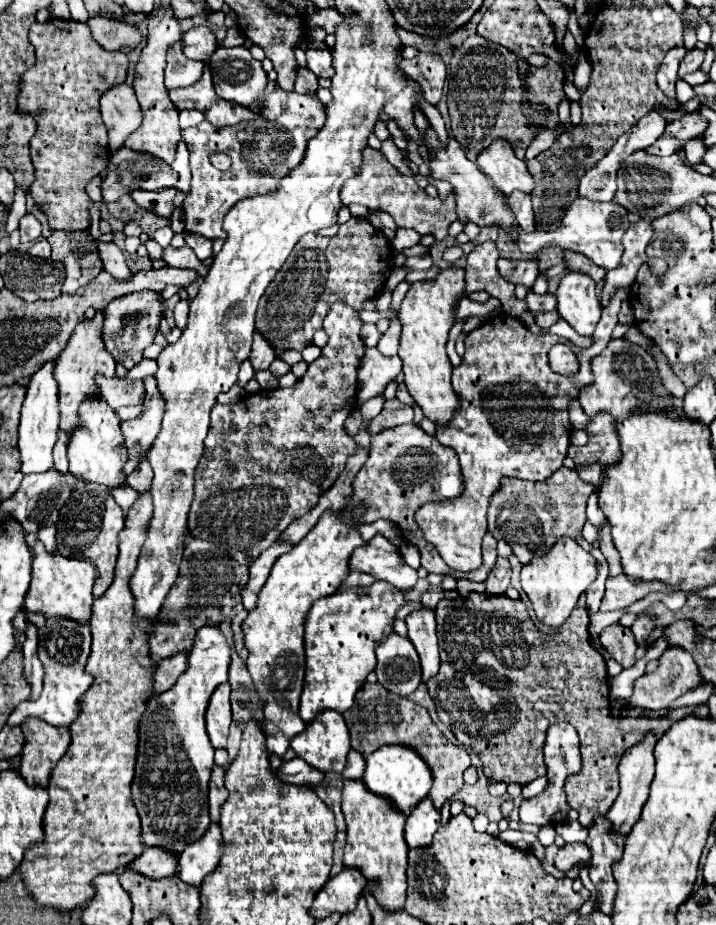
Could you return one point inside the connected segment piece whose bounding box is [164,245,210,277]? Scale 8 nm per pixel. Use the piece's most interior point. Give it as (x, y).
(184, 257)

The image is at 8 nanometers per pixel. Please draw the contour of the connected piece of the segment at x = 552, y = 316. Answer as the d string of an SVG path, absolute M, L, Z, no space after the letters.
M548 311L548 313L536 313L534 319L536 319L536 325L548 329L548 327L552 327L560 319L560 315L558 315L558 311Z

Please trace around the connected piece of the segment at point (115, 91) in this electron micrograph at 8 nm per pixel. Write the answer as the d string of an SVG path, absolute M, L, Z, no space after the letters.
M126 83L110 87L102 95L100 107L104 125L108 127L108 147L118 149L124 145L126 137L142 123L142 111L136 101L134 89Z

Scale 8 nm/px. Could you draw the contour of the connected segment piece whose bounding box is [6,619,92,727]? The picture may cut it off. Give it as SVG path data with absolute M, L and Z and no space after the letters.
M46 619L46 625L38 629L38 657L44 665L44 691L36 701L22 701L20 707L8 717L8 727L20 725L28 715L40 717L56 727L70 727L76 719L78 699L92 685L92 677L86 675L84 665L90 655L90 625L72 623L72 619Z

